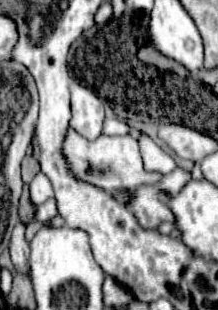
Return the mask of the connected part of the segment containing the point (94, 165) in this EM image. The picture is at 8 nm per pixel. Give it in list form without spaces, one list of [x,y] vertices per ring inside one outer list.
[[[71,127],[65,133],[61,153],[69,165],[69,171],[75,175],[77,181],[91,183],[105,191],[119,191],[119,189],[137,189],[141,185],[155,185],[163,179],[157,171],[147,171],[143,167],[143,159],[139,153],[139,143],[131,135],[123,137],[109,137],[101,135],[97,141],[87,141]]]

